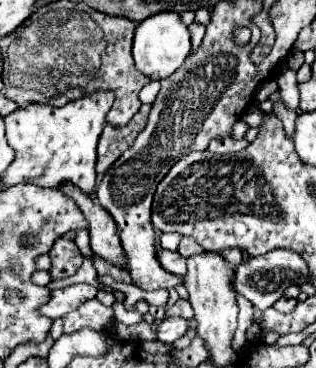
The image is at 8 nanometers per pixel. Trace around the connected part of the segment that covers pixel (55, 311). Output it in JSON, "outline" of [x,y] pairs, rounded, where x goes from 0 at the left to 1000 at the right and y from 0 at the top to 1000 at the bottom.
{"outline":[[[234,772],[215,783],[190,783],[190,788],[165,788],[158,793],[158,815],[146,826],[133,826],[120,842],[133,859],[177,870],[215,848],[228,848],[228,837],[241,837],[253,821],[285,815],[304,804],[304,783],[278,777],[278,772]]]}

